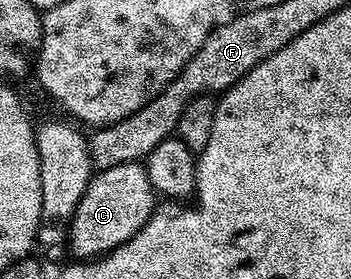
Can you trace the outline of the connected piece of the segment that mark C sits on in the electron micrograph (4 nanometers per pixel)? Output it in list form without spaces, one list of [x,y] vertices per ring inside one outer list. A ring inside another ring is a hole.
[[[139,162],[123,163],[114,165],[105,171],[96,171],[92,179],[86,185],[86,193],[82,193],[82,201],[74,209],[72,222],[68,224],[66,230],[68,233],[67,250],[76,254],[75,258],[80,261],[92,261],[101,255],[107,255],[118,245],[130,241],[142,225],[152,216],[154,208],[157,206],[158,196],[152,190],[150,181],[146,177],[143,166]]]

